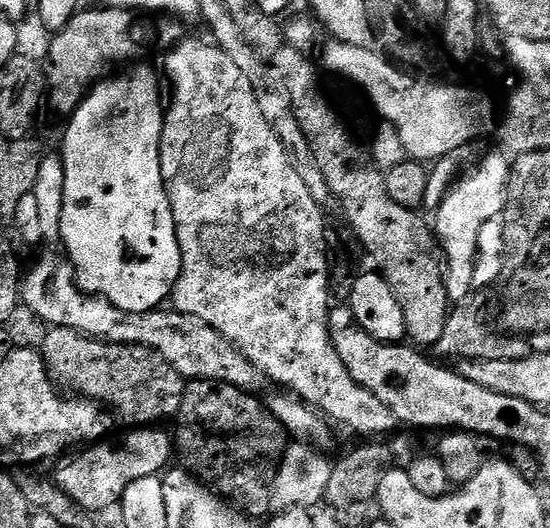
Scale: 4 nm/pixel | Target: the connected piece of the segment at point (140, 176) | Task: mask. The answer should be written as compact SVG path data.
M139 65L136 71L128 75L119 75L116 79L104 78L95 84L83 103L66 120L67 132L63 135L63 151L61 158L65 169L65 201L61 209L61 243L65 248L65 254L75 267L75 277L79 280L79 286L84 292L100 295L102 299L110 299L111 302L120 304L133 313L145 313L159 308L161 301L173 295L175 282L181 273L181 249L179 238L175 228L173 209L167 196L167 184L163 182L161 173L161 157L159 156L159 144L163 141L163 121L165 118L165 103L159 100L159 79L149 68Z

